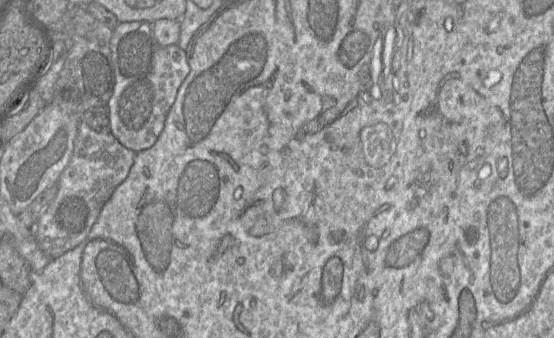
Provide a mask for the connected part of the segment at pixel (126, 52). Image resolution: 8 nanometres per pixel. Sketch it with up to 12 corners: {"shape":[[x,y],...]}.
{"shape":[[146,21],[112,32],[110,133],[152,147],[190,72]]}

